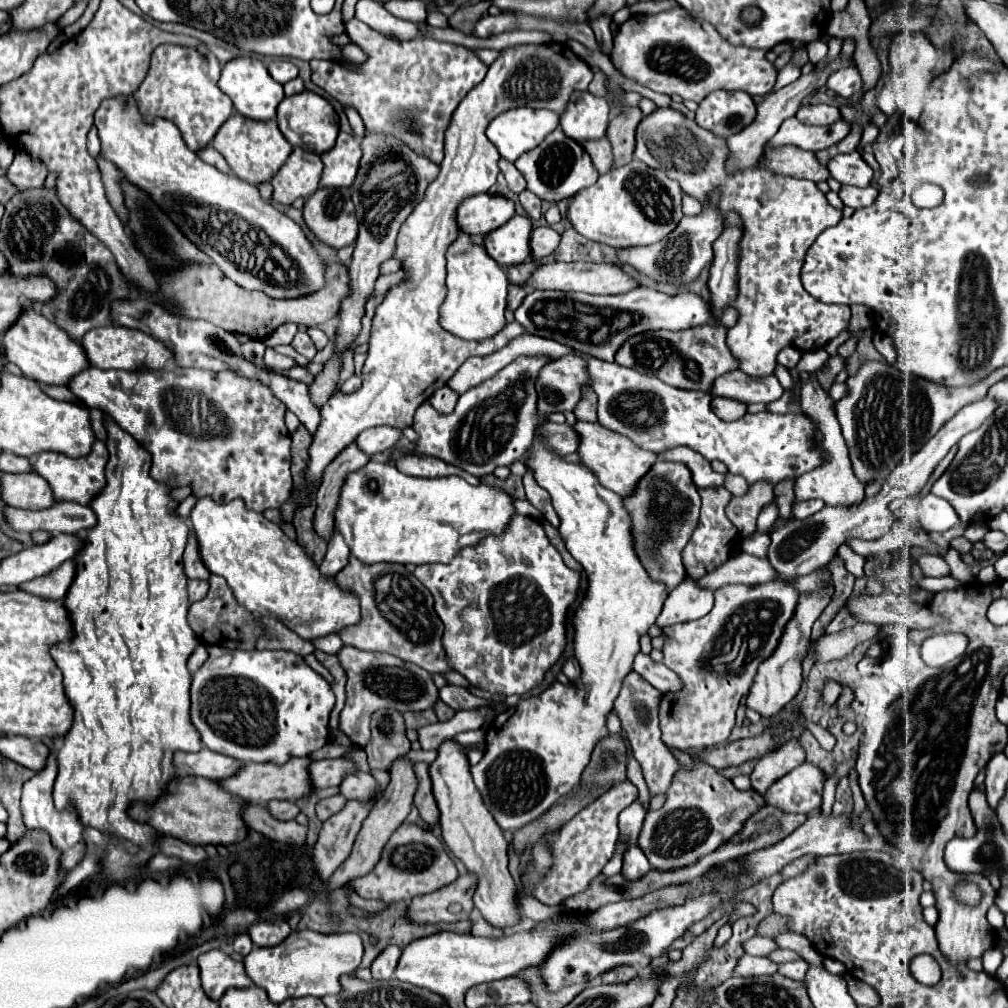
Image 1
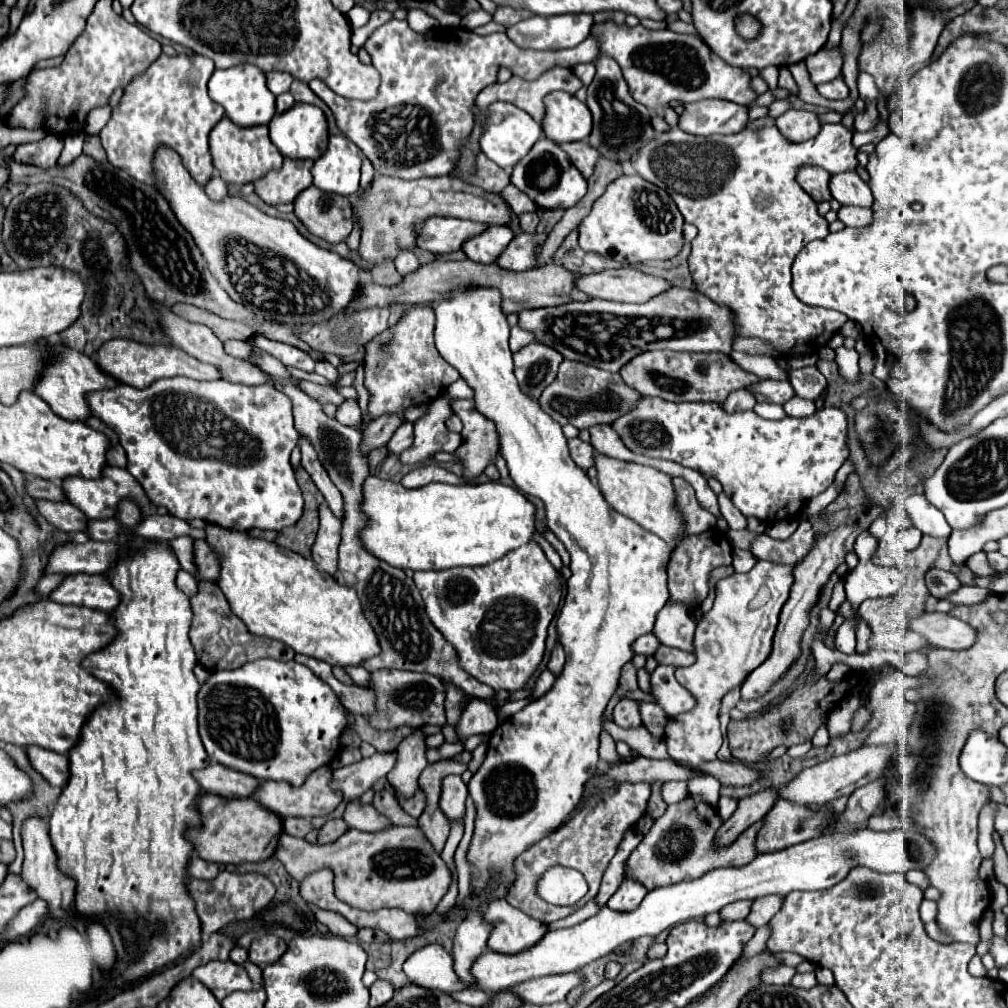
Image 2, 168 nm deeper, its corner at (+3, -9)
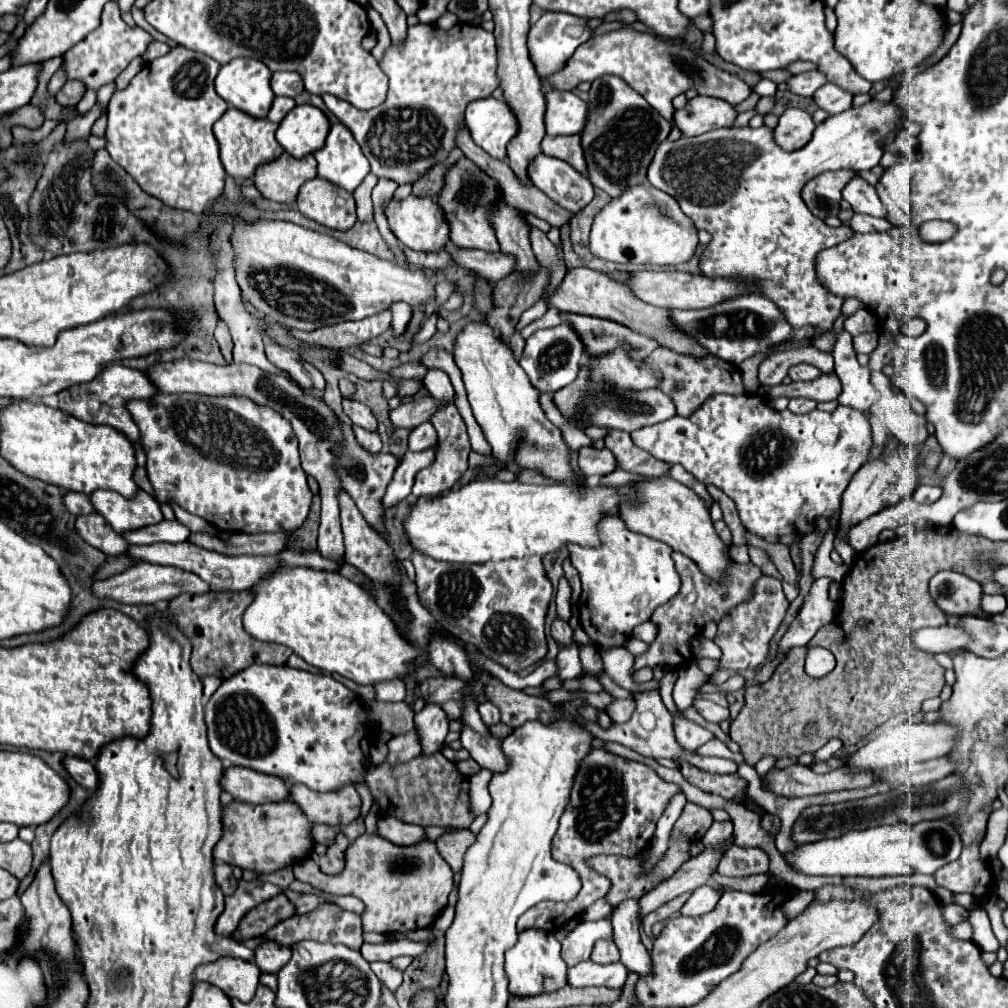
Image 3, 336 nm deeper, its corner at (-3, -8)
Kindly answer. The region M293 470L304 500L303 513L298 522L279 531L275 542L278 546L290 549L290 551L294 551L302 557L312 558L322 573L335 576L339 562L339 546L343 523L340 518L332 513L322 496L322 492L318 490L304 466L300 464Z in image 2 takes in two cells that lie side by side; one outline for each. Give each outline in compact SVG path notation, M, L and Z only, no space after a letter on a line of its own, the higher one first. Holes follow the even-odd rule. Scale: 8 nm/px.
M300 464L293 470L304 500L303 513L298 522L279 531L275 542L302 557L311 558L312 546L319 531L319 507L325 503L325 499L304 466Z
M326 502L319 507L319 531L312 546L312 560L322 573L335 576L343 523Z

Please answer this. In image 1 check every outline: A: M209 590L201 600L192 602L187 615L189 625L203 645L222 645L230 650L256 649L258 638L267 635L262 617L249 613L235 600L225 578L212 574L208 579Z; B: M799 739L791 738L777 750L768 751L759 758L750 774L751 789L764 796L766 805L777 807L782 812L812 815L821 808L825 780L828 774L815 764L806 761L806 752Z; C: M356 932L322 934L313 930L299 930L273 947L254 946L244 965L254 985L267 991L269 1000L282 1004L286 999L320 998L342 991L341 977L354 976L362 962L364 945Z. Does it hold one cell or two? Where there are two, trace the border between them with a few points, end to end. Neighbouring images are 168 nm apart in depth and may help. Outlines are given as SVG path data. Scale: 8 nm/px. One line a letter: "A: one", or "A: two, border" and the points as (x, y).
A: one
B: two, border (806, 761), (796, 765), (779, 777), (768, 788), (764, 797)
C: one

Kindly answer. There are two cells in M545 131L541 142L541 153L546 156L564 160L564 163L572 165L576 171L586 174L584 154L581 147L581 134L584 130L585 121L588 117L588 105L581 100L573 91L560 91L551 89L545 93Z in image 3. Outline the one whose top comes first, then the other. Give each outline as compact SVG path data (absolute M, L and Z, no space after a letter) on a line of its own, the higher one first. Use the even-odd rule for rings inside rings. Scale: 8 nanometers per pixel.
M551 89L545 93L547 136L581 134L588 117L588 105L573 91Z
M579 134L567 136L547 136L541 142L541 153L546 156L564 160L564 163L572 165L576 171L586 174L584 154L581 147Z

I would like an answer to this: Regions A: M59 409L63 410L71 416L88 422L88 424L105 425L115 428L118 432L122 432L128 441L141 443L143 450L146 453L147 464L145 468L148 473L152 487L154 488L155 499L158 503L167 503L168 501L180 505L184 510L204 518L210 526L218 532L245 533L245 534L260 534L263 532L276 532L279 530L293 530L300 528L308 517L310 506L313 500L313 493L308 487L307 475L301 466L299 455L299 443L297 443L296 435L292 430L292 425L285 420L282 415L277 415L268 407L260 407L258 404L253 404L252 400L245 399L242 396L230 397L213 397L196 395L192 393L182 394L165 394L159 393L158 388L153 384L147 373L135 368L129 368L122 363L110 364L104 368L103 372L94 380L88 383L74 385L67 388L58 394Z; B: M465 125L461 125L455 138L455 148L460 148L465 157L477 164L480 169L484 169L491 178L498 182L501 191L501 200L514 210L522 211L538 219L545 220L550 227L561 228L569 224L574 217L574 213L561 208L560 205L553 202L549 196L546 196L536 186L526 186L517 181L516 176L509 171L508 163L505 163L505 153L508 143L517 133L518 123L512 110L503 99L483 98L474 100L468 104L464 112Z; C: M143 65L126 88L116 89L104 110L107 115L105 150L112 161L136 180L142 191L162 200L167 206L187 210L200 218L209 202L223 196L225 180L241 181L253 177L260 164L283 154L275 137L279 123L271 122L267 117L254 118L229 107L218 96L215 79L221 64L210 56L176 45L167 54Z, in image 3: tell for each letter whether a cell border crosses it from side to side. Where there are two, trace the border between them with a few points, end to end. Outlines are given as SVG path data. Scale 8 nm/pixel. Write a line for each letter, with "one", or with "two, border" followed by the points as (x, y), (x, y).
A: two, border (158, 392), (151, 403), (145, 400), (132, 400), (126, 406), (135, 421), (141, 442)
B: two, border (464, 126), (467, 128), (471, 139), (479, 147), (489, 155), (504, 161)
C: two, border (228, 106), (212, 126), (212, 133), (218, 144), (219, 158), (228, 177)

